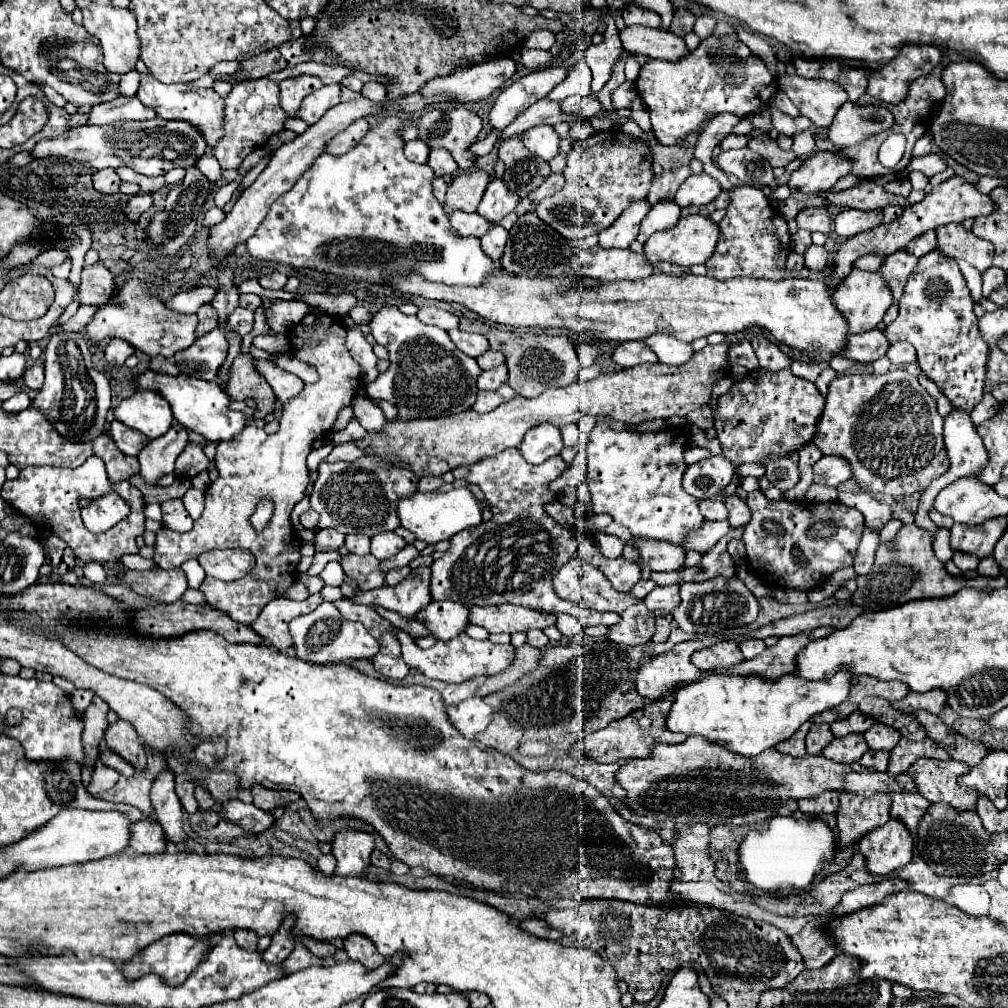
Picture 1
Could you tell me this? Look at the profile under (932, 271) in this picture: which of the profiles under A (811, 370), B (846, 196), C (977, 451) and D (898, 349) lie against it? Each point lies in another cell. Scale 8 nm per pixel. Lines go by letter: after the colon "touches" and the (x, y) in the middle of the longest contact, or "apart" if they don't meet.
A: apart
B: apart
C: touches (962, 409)
D: touches (910, 343)

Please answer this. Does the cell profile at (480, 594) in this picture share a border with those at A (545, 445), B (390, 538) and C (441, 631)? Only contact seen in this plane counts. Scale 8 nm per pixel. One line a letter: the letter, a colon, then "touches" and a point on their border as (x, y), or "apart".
A: touches (533, 463)
B: apart
C: touches (449, 600)

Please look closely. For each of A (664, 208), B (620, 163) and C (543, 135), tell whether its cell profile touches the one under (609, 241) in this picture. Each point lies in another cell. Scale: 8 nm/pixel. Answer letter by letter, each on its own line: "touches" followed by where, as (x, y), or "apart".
A: touches (640, 223)
B: touches (620, 215)
C: apart

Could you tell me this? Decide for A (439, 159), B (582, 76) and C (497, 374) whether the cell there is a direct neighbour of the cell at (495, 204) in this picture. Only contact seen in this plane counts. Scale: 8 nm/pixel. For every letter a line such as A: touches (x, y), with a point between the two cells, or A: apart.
A: apart
B: apart
C: apart

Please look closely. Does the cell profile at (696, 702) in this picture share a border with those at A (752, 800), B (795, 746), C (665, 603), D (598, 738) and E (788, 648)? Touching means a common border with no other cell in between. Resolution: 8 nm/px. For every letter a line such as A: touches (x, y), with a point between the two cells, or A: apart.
A: touches (728, 746)
B: touches (792, 734)
C: apart
D: touches (666, 721)
E: touches (757, 674)

